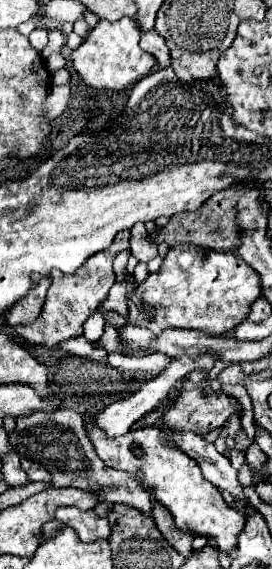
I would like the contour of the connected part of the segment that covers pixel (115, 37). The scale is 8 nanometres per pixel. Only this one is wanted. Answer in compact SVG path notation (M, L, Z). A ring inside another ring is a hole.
M124 16L118 22L100 20L88 32L84 42L72 52L74 70L92 88L98 88L98 90L124 90L124 88L132 86L134 82L142 80L144 76L148 76L156 68L156 62L154 62L152 54L146 54L138 46L138 40L140 40L140 28L132 18Z

